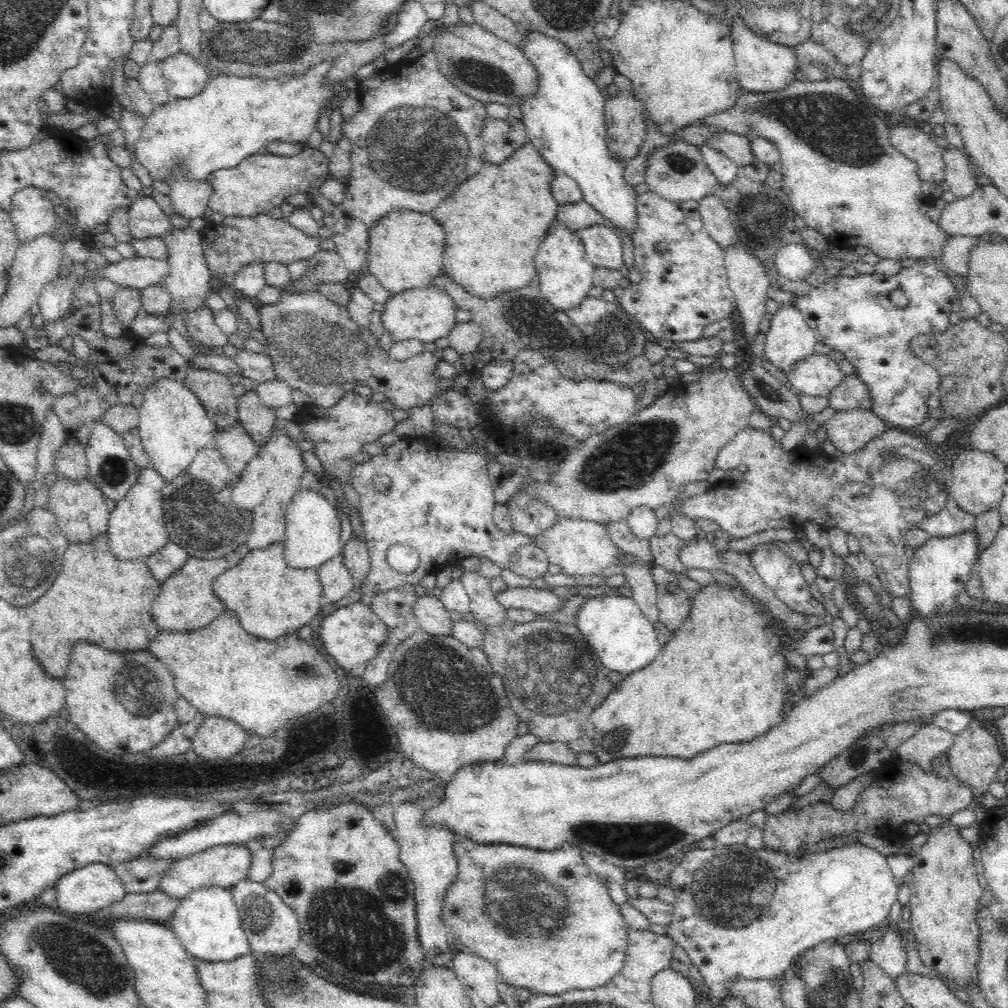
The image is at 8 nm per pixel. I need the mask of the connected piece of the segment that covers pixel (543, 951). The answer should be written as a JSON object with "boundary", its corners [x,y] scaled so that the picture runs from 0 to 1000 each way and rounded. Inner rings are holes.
{"boundary":[[[452,831],[449,846],[453,853],[452,873],[446,877],[442,888],[437,911],[440,918],[450,927],[450,933],[454,938],[472,948],[481,950],[492,959],[498,974],[516,980],[523,980],[532,986],[555,987],[559,984],[593,980],[599,978],[618,959],[623,940],[623,919],[620,917],[615,899],[611,898],[604,889],[604,883],[598,873],[586,865],[576,850],[576,843],[565,836],[558,836],[556,842],[549,844],[537,844],[532,841],[524,841],[516,838],[504,838],[496,836],[476,837],[462,831]]]}

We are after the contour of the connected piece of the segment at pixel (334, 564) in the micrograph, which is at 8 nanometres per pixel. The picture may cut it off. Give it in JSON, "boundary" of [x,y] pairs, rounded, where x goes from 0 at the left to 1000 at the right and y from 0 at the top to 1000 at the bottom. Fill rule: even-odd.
{"boundary":[[[338,550],[315,563],[315,574],[319,578],[320,596],[327,598],[341,593],[353,578]]]}

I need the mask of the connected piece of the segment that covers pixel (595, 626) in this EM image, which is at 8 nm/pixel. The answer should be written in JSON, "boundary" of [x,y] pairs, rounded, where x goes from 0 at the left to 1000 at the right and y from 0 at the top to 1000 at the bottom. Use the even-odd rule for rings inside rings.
{"boundary":[[[614,588],[600,589],[581,592],[579,598],[573,603],[570,610],[571,621],[585,638],[587,645],[597,656],[597,660],[604,666],[616,668],[618,672],[635,666],[645,659],[655,647],[657,640],[653,636],[653,631],[649,628],[647,618],[639,611],[637,604],[628,592],[619,591]]]}

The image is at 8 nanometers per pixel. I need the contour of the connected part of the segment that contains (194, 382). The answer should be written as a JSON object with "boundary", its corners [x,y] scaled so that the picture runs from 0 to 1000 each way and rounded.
{"boundary":[[[188,359],[183,379],[203,404],[213,426],[217,428],[237,419],[236,395],[230,391],[231,382],[225,372],[192,364],[192,360]]]}

